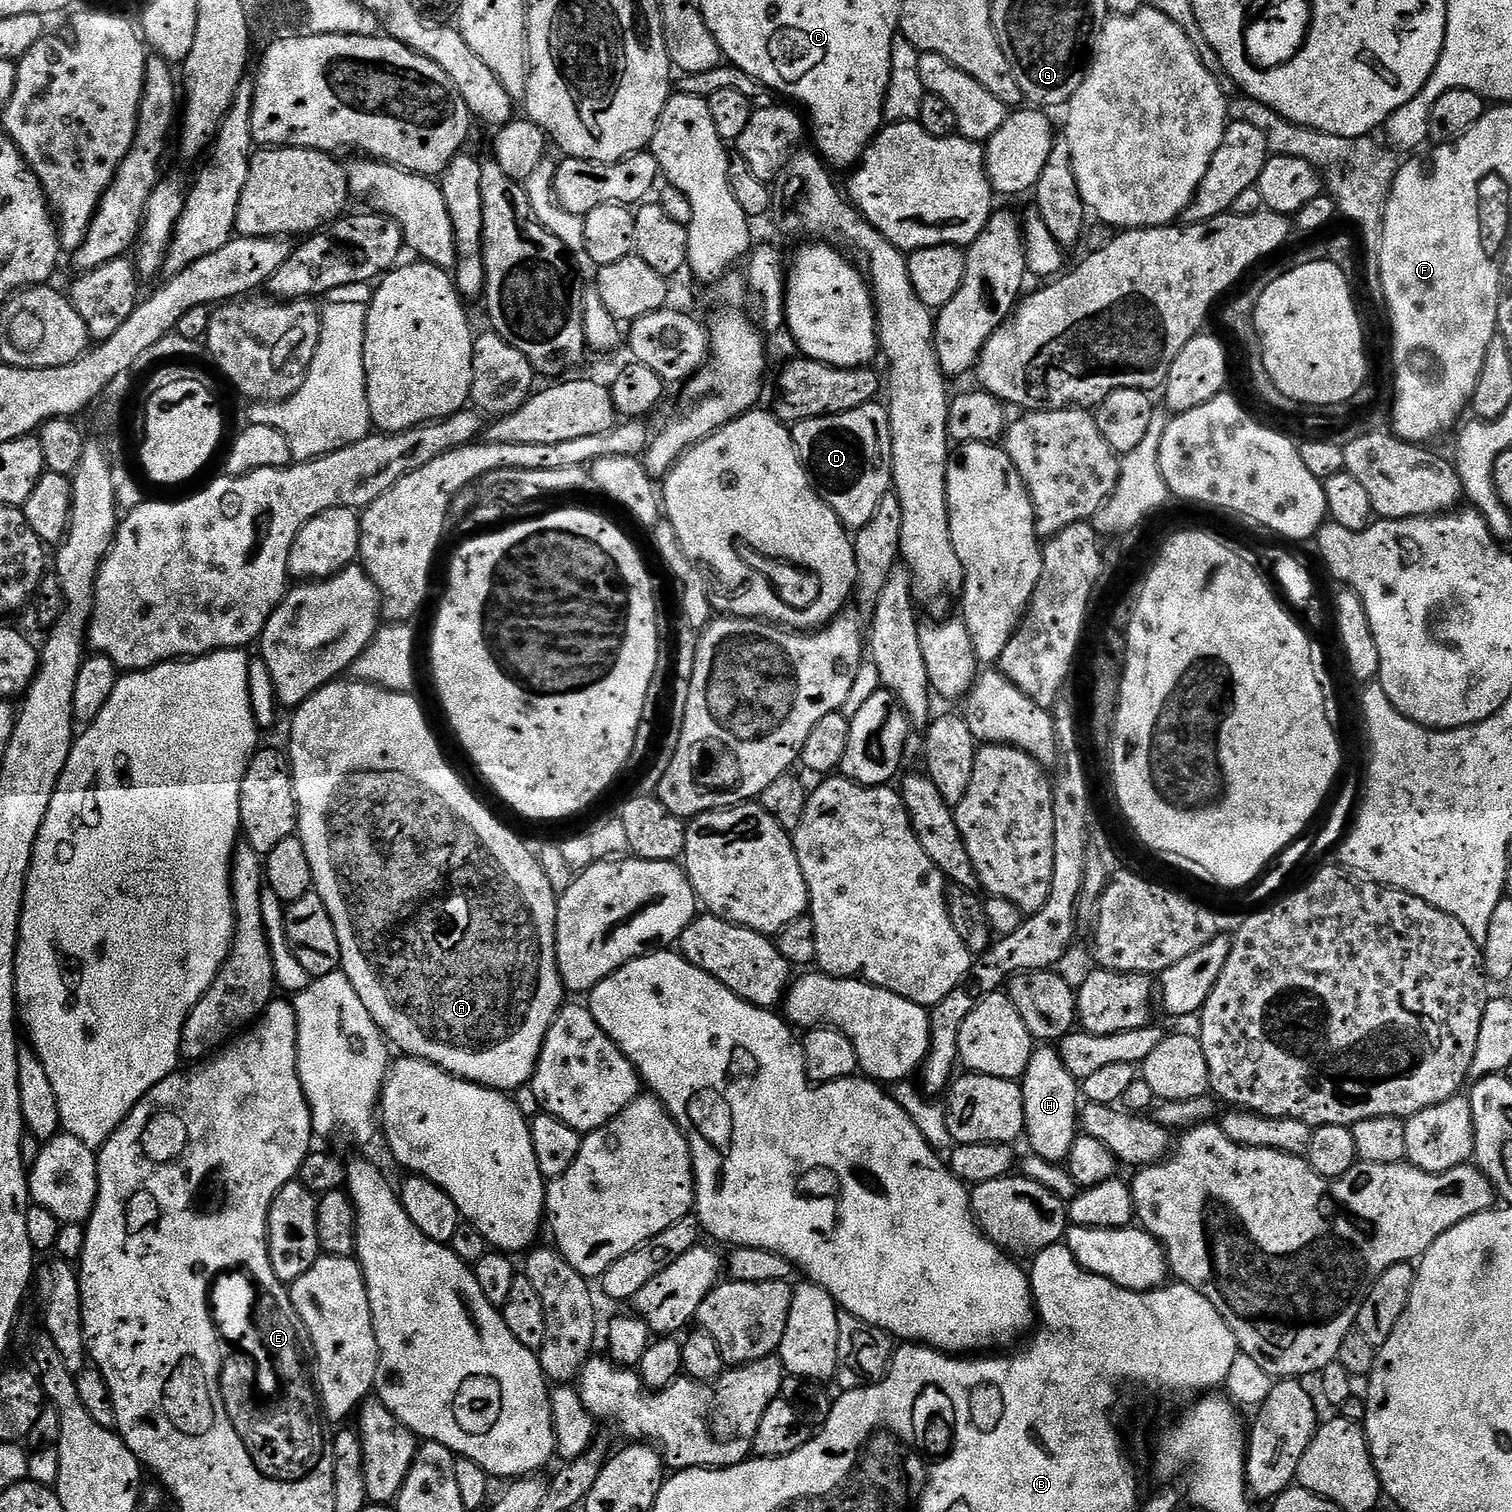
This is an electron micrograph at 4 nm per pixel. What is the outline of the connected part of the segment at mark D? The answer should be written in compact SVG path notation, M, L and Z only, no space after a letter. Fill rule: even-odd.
M873 402L833 416L819 416L791 425L792 441L820 497L838 514L844 527L858 530L874 518L882 498L893 491L892 431L887 407Z

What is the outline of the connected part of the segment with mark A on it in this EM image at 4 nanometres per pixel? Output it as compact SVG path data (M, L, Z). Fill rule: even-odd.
M333 682L318 690L305 704L295 709L292 720L292 741L286 747L287 755L292 765L292 781L296 791L296 805L300 811L300 823L298 835L302 846L306 846L306 858L310 858L310 870L312 871L312 883L314 890L326 902L326 910L330 910L330 918L334 918L334 930L338 930L338 946L340 947L340 968L344 976L350 978L358 998L362 998L362 1006L370 1010L370 1018L378 1025L381 1032L393 1045L401 1048L404 1056L417 1056L419 1060L425 1060L431 1064L437 1064L444 1072L451 1072L452 1075L460 1077L461 1080L468 1080L471 1084L481 1084L483 1088L494 1088L498 1092L512 1094L515 1088L520 1088L531 1081L532 1075L536 1073L536 1063L542 1054L542 1046L548 1037L550 1026L554 1018L559 1014L566 1003L566 989L556 961L556 902L558 895L550 886L550 881L543 872L537 853L528 849L466 785L460 781L460 776L448 765L428 720L424 717L424 708L415 700L415 695L406 692L390 692L384 688L376 687L375 684L351 682L352 684L340 684L344 682Z

